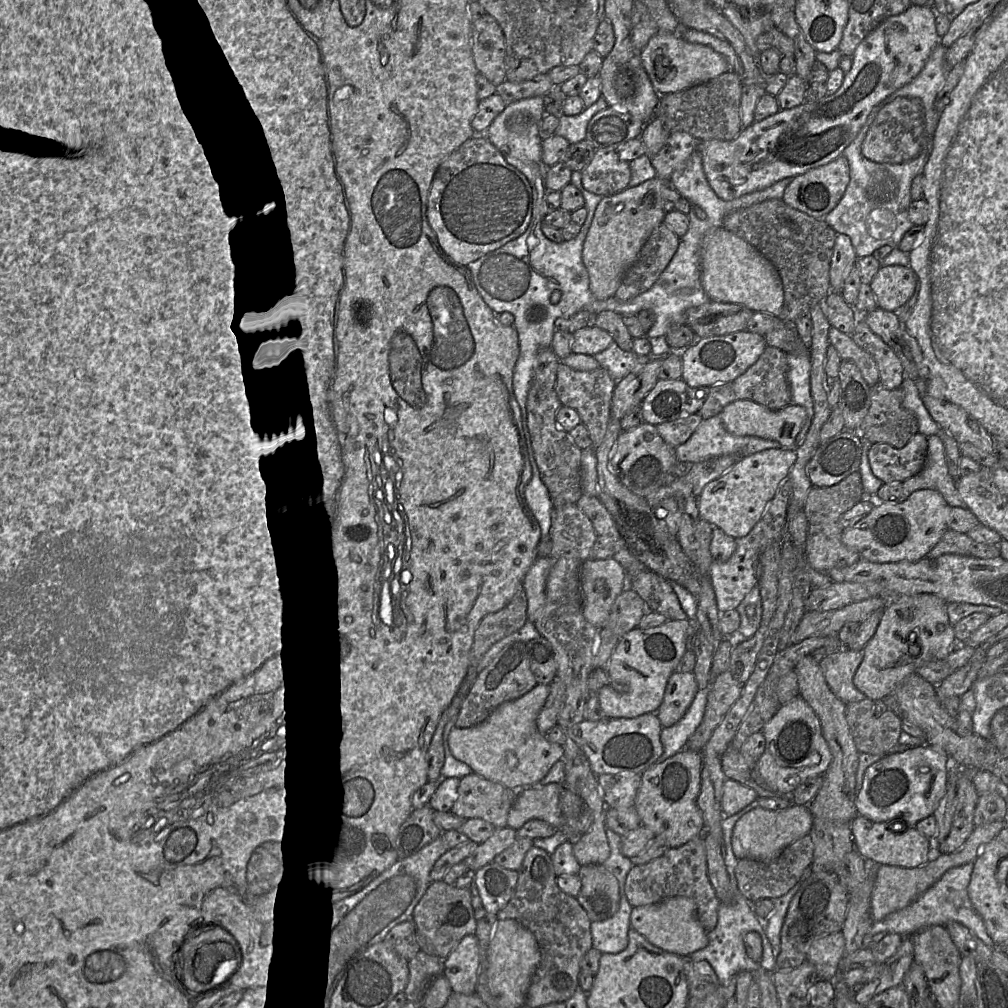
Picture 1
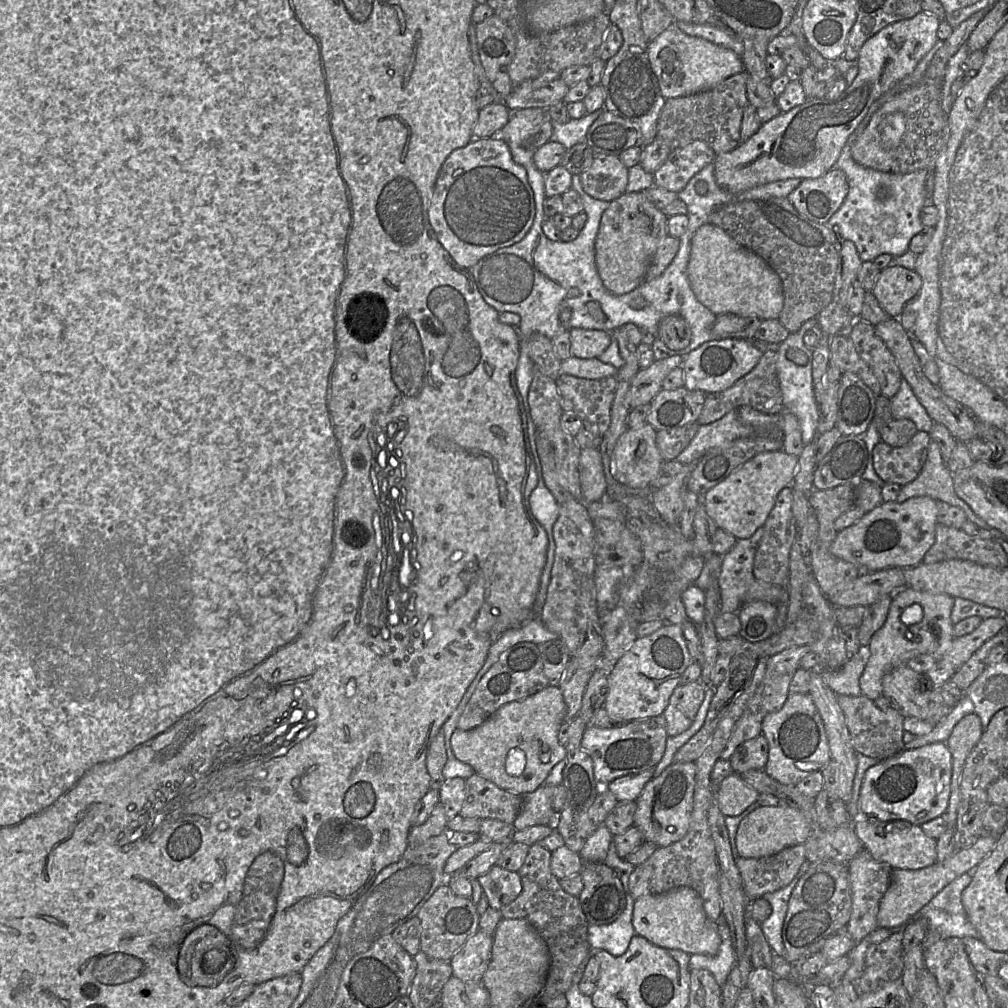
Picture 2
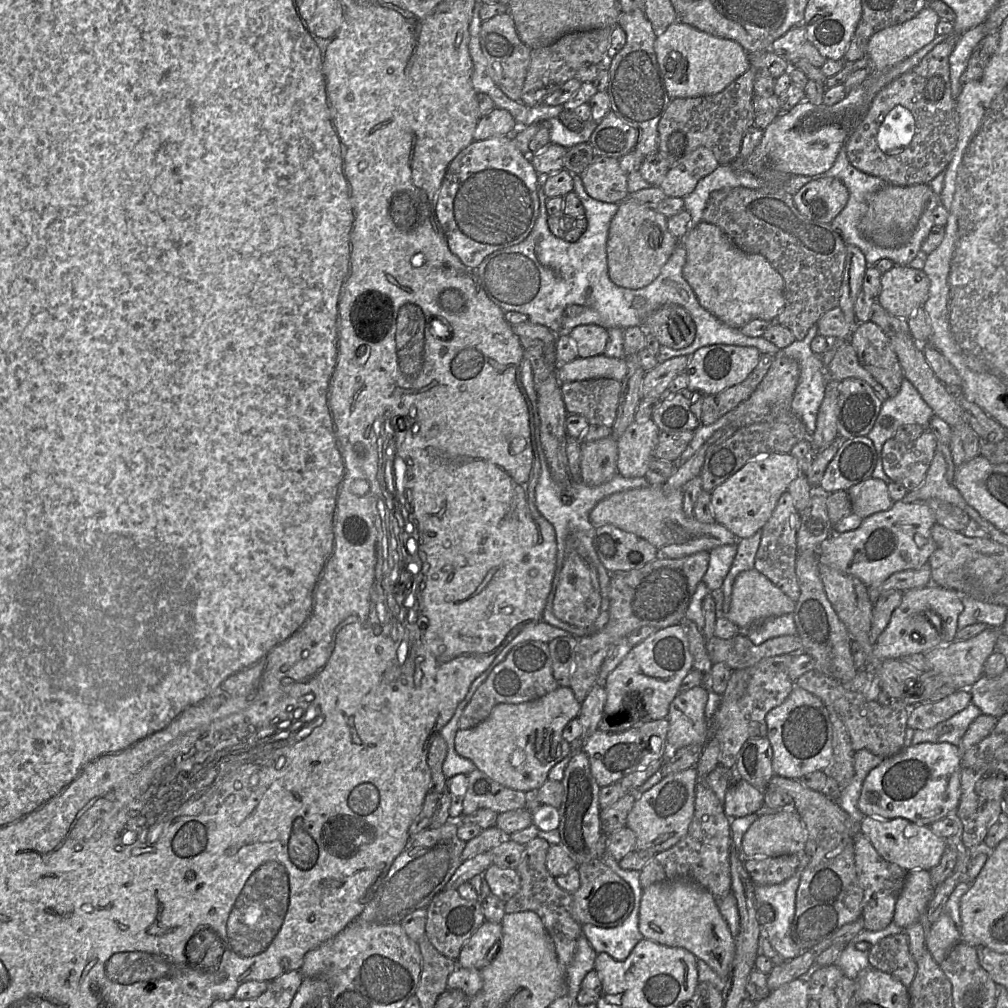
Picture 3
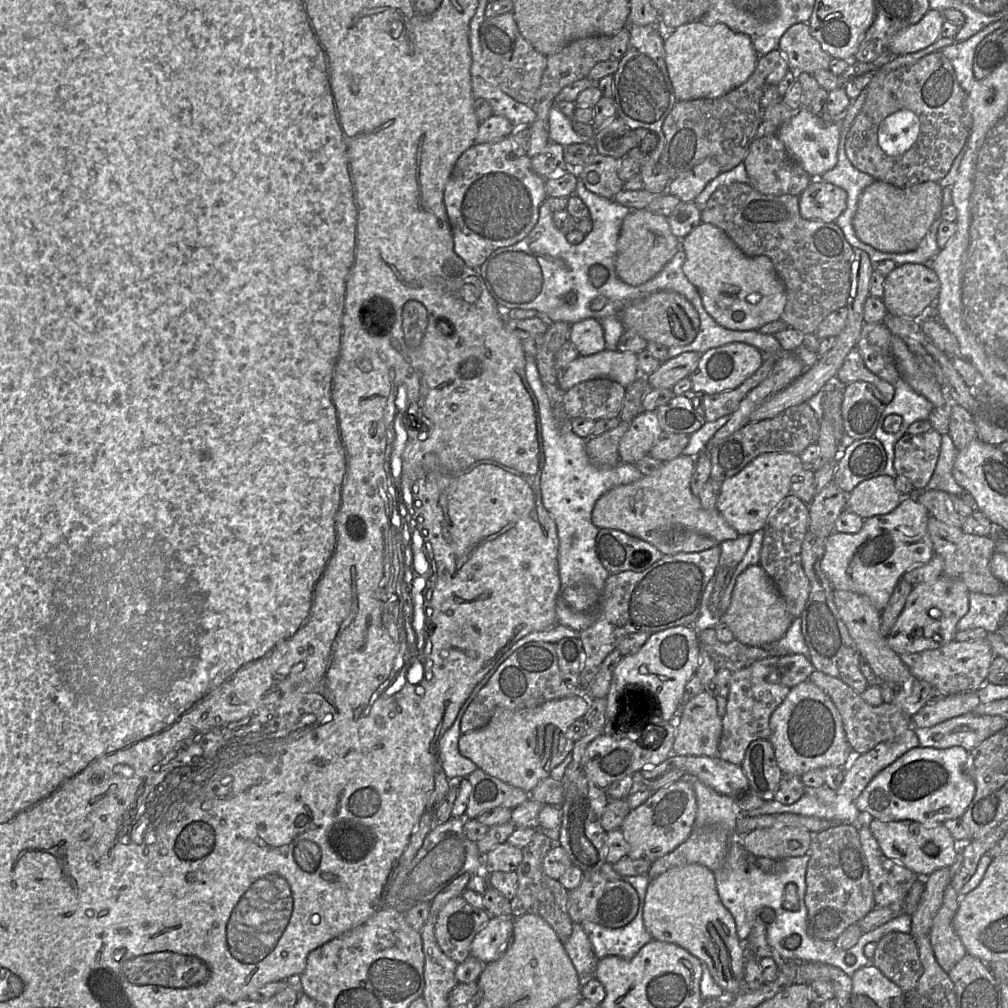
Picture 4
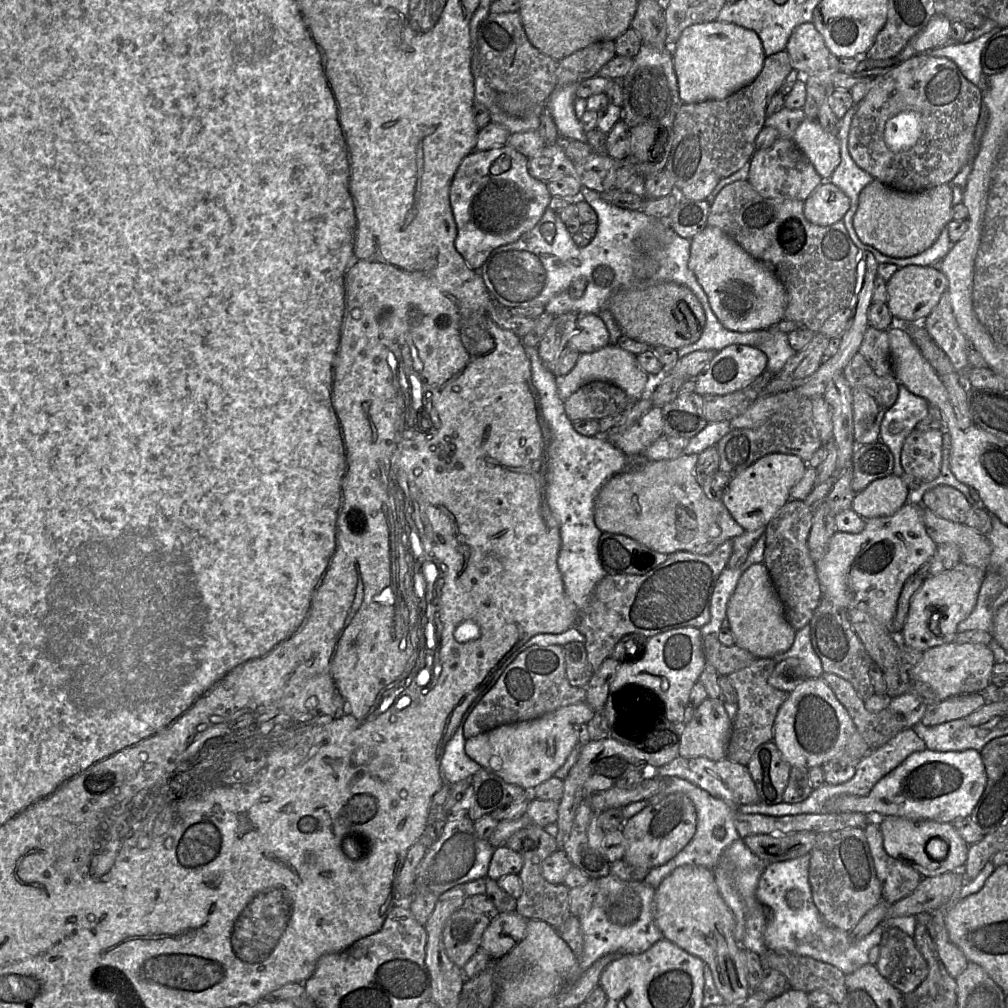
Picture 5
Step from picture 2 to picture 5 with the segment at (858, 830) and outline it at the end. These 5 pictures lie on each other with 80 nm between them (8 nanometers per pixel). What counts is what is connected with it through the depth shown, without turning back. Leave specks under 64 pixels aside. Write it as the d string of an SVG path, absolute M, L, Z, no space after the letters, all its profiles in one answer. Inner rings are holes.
M884 816L878 818L878 824L887 854L911 866L922 877L960 871L966 862L969 845L951 822Z

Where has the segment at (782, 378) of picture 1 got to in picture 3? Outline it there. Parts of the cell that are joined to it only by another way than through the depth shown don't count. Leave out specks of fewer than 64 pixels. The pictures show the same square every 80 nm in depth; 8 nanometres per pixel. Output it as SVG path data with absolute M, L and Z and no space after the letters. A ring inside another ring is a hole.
M761 354L756 368L741 383L720 393L705 395L702 404L702 425L716 422L723 415L736 408L740 402L749 398L767 374L774 359L775 355Z

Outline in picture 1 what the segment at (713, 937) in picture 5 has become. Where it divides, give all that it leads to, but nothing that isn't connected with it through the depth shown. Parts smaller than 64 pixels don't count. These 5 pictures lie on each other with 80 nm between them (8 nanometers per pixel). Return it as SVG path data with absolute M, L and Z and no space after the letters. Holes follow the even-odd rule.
M674 896L654 904L635 906L630 914L630 923L652 945L682 957L703 949L708 944L708 932L698 920L696 904L686 896Z

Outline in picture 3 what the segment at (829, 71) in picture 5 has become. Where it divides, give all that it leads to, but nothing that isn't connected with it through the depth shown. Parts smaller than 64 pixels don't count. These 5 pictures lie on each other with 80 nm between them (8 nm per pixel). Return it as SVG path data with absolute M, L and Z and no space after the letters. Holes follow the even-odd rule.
M797 25L777 38L770 50L783 57L790 63L796 59L807 59L815 67L821 68L828 60L808 40L803 25Z

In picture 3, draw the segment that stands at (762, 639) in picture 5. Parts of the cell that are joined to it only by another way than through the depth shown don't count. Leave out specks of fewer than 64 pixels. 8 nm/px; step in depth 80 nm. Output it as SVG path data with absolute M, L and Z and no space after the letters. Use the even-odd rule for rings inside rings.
M755 568L741 572L735 579L730 609L725 617L739 628L746 630L759 619L793 614L796 602L775 586L766 576Z

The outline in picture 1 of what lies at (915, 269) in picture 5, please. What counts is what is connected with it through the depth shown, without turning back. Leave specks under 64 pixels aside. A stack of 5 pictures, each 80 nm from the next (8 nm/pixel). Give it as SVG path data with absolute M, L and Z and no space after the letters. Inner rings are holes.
M881 266L873 277L870 288L878 307L896 312L913 295L917 285L917 275L909 266Z

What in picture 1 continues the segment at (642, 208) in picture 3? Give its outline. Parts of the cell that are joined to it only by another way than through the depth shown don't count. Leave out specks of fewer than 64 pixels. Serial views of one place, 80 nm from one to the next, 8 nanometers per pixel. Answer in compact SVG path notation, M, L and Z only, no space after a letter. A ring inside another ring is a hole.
M658 177L635 187L603 197L595 210L582 249L582 260L589 274L589 287L595 299L613 297L628 268L656 227L663 223L663 190L670 181Z

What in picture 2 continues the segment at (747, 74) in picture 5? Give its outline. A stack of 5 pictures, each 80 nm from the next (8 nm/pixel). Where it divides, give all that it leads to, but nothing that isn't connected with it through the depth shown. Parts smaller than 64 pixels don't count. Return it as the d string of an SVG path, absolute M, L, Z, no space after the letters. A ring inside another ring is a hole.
M675 24L649 42L648 57L666 99L712 89L745 68L742 56L731 49L701 37L688 35Z

